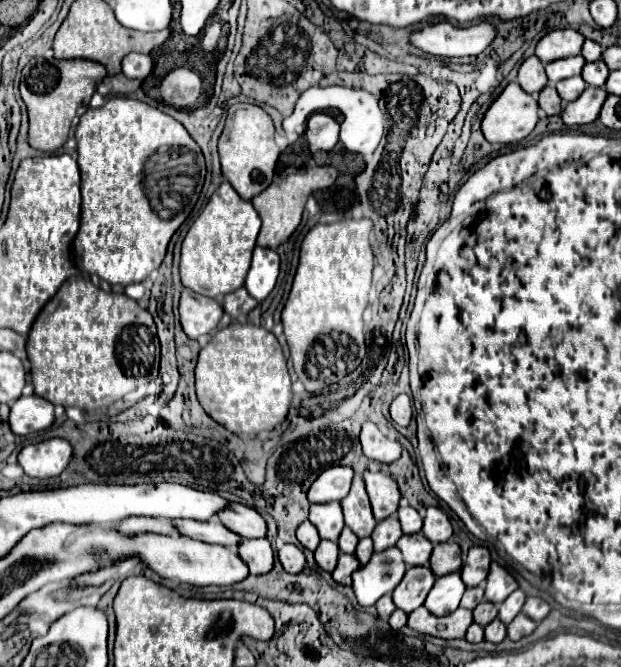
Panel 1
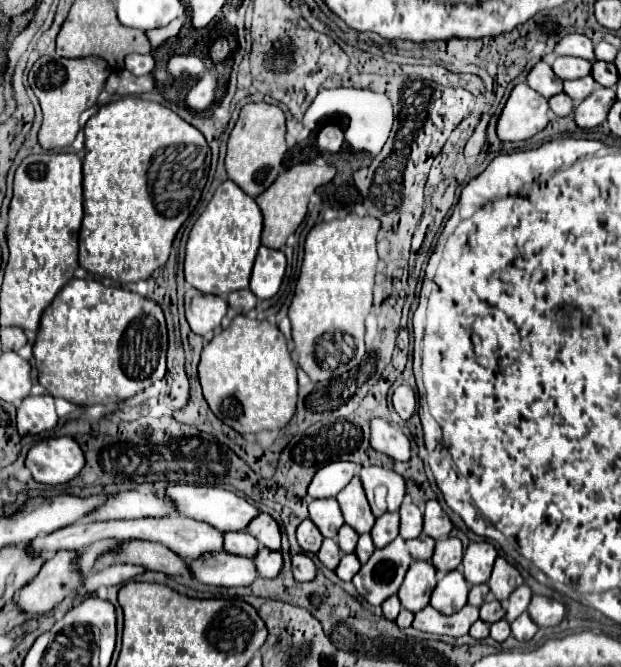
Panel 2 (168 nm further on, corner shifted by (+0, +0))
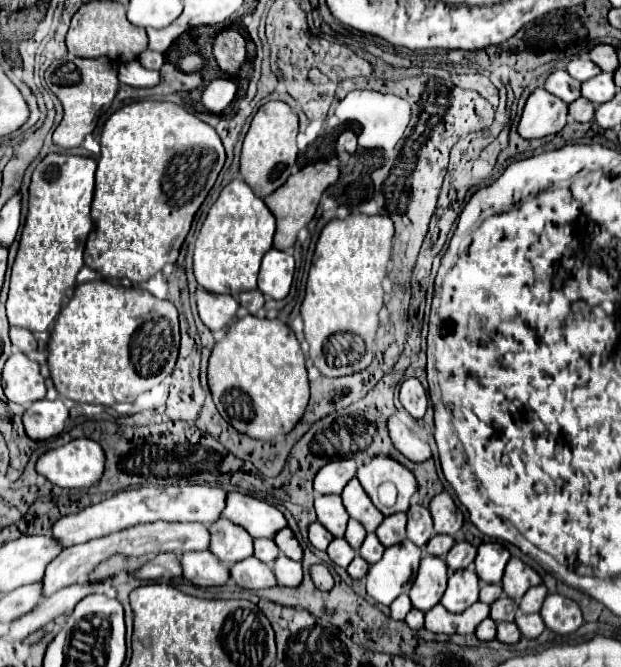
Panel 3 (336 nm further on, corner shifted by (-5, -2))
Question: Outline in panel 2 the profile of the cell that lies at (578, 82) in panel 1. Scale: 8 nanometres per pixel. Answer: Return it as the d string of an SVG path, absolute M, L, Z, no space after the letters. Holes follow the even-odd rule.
M590 75L582 79L574 79L574 81L564 81L564 93L570 95L574 105L580 105L584 97L588 97L594 91L594 87L596 87L596 81Z

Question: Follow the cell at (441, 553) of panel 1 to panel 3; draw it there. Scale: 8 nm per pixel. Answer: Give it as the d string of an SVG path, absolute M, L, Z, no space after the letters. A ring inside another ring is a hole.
M459 541L453 545L453 549L449 551L449 555L445 557L449 571L457 571L457 569L467 569L473 567L473 561L477 557L477 547L473 547L467 541Z

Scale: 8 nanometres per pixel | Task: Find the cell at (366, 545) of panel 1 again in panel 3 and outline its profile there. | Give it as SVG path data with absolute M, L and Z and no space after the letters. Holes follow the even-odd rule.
M367 533L365 541L363 541L361 549L359 549L359 555L361 555L369 565L373 565L373 563L377 563L377 561L383 557L383 551L385 551L385 547L379 543L377 535L375 535L375 533Z

